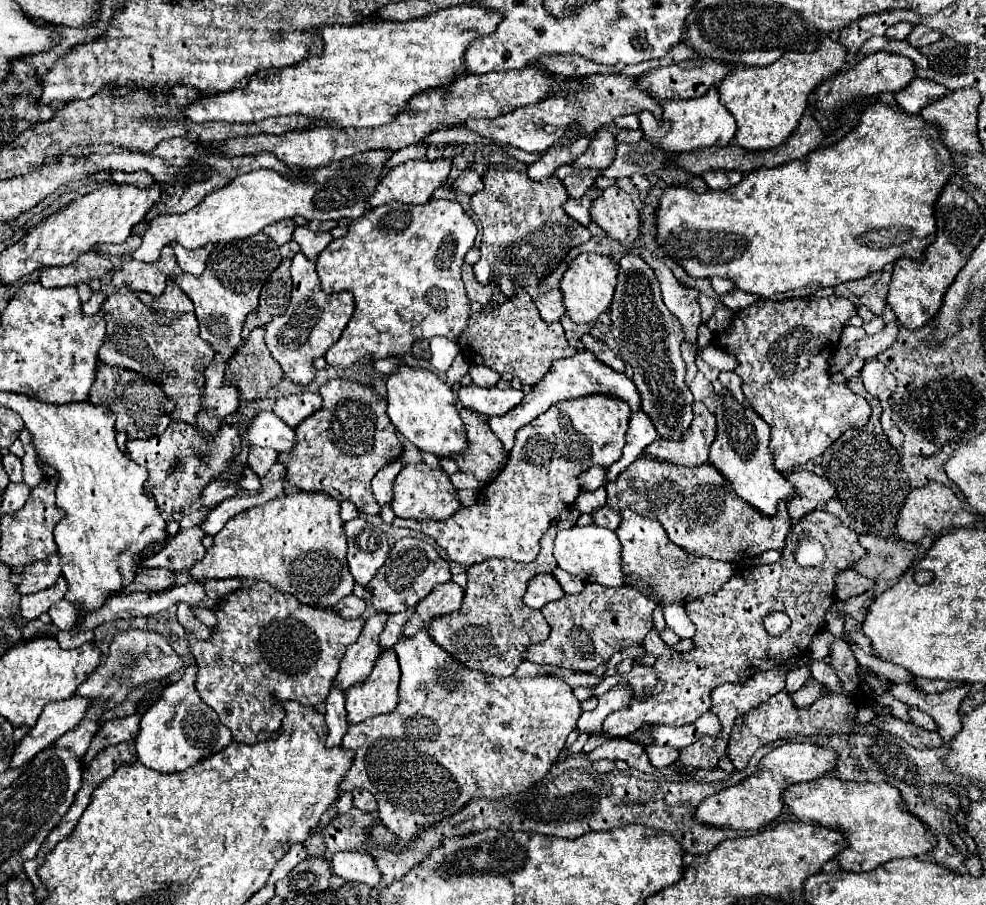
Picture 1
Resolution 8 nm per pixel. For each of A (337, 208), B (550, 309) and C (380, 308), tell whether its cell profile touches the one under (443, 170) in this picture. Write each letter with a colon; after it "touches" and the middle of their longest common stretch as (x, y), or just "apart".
A: touches (372, 193)
B: apart
C: touches (403, 203)

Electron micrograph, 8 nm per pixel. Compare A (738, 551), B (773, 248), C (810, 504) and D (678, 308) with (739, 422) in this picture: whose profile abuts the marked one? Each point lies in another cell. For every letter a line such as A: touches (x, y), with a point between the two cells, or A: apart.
A: touches (741, 497)
B: apart
C: touches (791, 485)
D: apart

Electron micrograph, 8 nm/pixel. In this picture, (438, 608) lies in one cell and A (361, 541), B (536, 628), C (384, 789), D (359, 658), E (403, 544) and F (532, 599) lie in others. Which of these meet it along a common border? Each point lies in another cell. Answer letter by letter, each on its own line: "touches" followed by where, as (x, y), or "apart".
A: apart
B: touches (448, 613)
C: touches (415, 630)
D: apart
E: touches (431, 590)
F: apart

